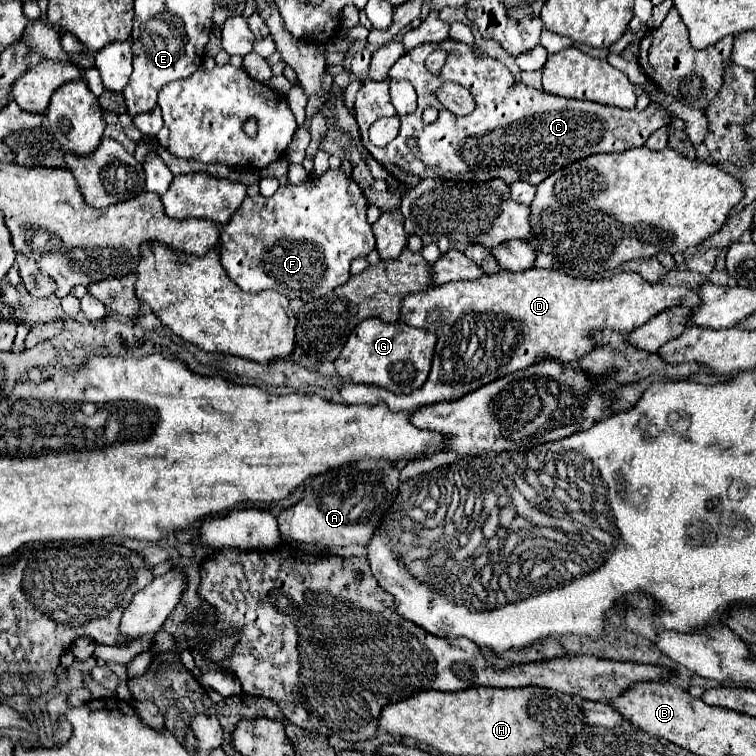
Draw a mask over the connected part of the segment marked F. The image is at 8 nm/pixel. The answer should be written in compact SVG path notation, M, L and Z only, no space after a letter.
M329 169L325 175L321 177L309 177L305 179L303 183L299 185L281 185L275 195L271 197L263 197L263 195L255 195L255 197L247 197L241 207L235 211L235 215L231 217L231 221L227 225L223 225L223 233L221 233L221 263L229 275L229 279L233 283L237 283L243 291L249 291L249 293L259 293L263 289L275 289L279 293L283 293L285 297L289 299L301 299L301 301L313 301L313 299L319 299L323 297L327 291L347 283L349 279L349 267L351 267L351 261L357 259L357 257L367 257L373 249L375 249L375 237L373 237L373 231L371 231L371 225L367 223L367 199L361 191L361 187L355 183L355 179L345 173L343 169Z

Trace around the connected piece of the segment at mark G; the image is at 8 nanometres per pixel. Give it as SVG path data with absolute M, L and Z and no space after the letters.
M365 319L347 339L341 355L335 359L335 367L339 377L349 383L379 385L397 395L411 393L419 389L429 375L435 345L437 335L425 329L417 329L401 321L391 325L381 319Z

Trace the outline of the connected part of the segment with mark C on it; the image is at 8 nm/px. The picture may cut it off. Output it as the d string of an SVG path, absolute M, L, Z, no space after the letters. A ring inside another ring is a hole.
M445 39L441 43L423 43L407 51L391 67L389 79L365 81L355 99L355 119L361 129L363 147L405 187L415 187L425 177L455 181L463 177L475 181L489 181L497 177L503 179L507 185L515 181L539 185L543 179L547 179L557 169L569 165L571 161L589 157L593 153L613 153L641 147L651 133L655 133L659 127L669 125L671 117L673 115L669 115L663 107L653 103L649 103L645 111L627 111L593 101L549 95L517 81L513 73L491 55L475 53L471 45L453 39ZM437 49L447 51L447 61L439 75L429 73L429 69L425 67L425 59ZM391 79L407 79L413 83L417 91L417 109L401 117L399 135L389 145L375 147L369 141L371 123L381 117L397 115L389 97ZM445 81L455 81L471 91L477 103L473 113L457 117L437 103L435 91ZM427 107L439 109L439 117L431 125L425 125L421 121L421 113ZM407 137L417 139L417 149L411 149L407 145ZM413 159L421 161L421 165L425 167L423 173L413 175Z

